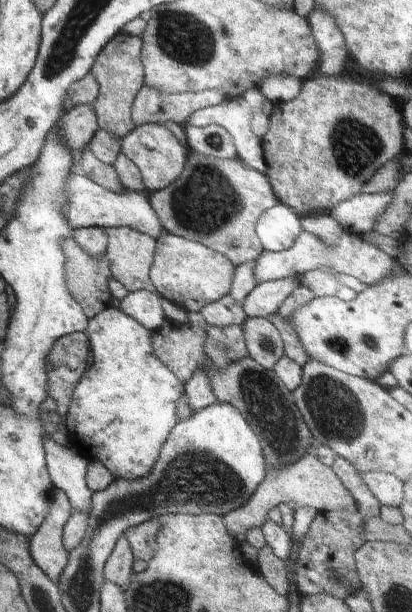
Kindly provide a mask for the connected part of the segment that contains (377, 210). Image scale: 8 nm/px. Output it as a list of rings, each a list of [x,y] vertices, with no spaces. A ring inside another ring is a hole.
[[[393,193],[363,194],[339,202],[329,215],[341,227],[351,228],[358,234],[367,235],[376,221],[386,213],[393,201]]]

